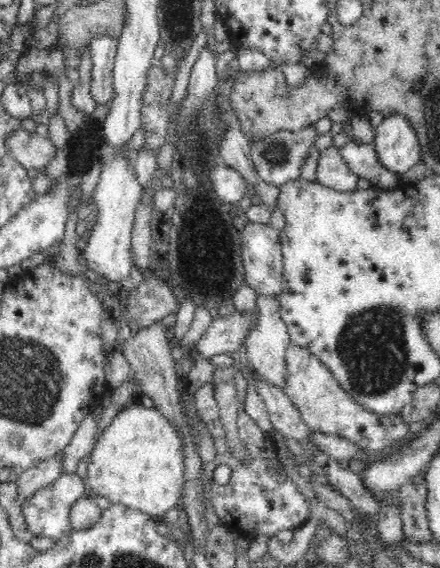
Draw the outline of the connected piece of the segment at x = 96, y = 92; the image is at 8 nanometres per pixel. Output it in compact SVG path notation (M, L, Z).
M95 34L90 41L92 60L91 95L95 102L103 104L114 95L112 69L118 50L117 38L111 34Z

